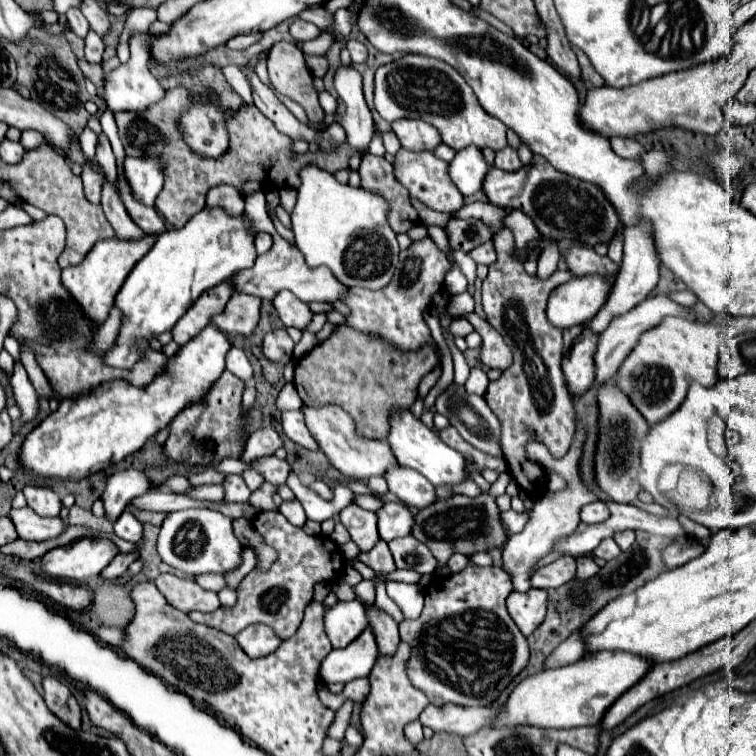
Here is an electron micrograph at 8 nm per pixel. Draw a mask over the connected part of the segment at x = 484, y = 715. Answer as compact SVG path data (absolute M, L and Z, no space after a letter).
M429 704L421 712L419 720L423 726L429 726L433 732L447 730L461 736L469 736L479 728L487 726L497 710L499 708L475 708L475 706L465 708L459 704L443 704L443 706Z

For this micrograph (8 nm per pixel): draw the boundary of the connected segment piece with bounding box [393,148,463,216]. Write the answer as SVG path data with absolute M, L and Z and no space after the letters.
M401 148L395 154L393 162L395 178L409 190L409 194L421 202L425 202L429 208L447 212L449 216L463 206L463 194L457 192L455 184L451 184L451 178L447 176L447 162L437 158L431 150L429 152L407 152L407 148Z

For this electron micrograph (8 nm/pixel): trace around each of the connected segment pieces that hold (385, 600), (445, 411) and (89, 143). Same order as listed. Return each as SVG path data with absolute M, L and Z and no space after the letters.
M378 582L376 586L375 605L379 606L381 610L385 610L388 614L393 616L393 619L400 624L404 620L404 616L400 608L389 598L386 592L386 585L384 582Z
M451 384L451 386L449 386L449 388L447 388L447 390L445 390L439 398L437 398L435 408L437 408L437 412L439 412L439 414L443 414L443 416L447 416L447 418L449 418L451 426L455 426L455 428L459 430L459 434L463 436L463 440L465 440L465 442L469 442L473 448L477 448L477 450L481 450L481 452L485 452L485 454L491 454L491 456L495 456L495 458L499 458L499 460L503 460L503 462L507 464L505 454L503 454L501 444L499 444L499 434L501 434L501 424L499 424L499 418L491 412L491 408L487 408L487 402L485 402L481 396L467 394L467 392L465 392L465 388L459 388L459 386Z
M86 127L79 142L85 156L89 159L94 159L96 154L97 135L90 128Z

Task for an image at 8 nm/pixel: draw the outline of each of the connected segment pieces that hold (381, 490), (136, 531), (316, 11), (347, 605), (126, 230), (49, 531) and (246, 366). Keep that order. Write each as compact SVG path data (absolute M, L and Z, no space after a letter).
M373 476L373 478L369 478L367 486L369 486L369 490L375 494L375 498L377 498L377 500L381 500L381 498L389 492L387 482L385 482L385 478L381 478L381 476Z
M125 510L117 522L113 524L113 530L119 538L123 540L129 540L129 542L139 542L143 538L143 524L131 514L131 510Z
M323 6L307 8L307 10L303 10L303 12L299 14L299 18L301 18L301 20L307 20L307 22L313 22L313 24L315 24L317 28L321 28L321 30L325 30L327 26L331 26L331 22L333 22L333 18L325 14Z
M359 600L343 602L325 608L325 632L333 648L345 648L367 628L363 604Z
M103 184L103 194L101 194L101 206L103 212L109 220L109 224L113 226L115 234L119 240L141 240L147 234L133 222L133 218L127 214L121 198L115 192L113 184Z
M27 506L21 510L11 510L9 516L17 528L19 538L23 538L23 540L51 540L67 528L65 520L43 518L35 512L31 512L31 508L27 508Z
M235 346L227 352L227 370L245 382L253 376L253 370L251 370L251 364L249 364L245 352Z

